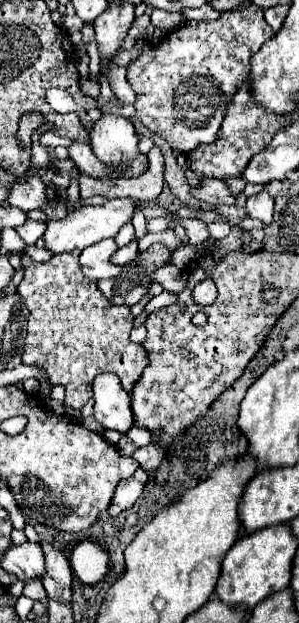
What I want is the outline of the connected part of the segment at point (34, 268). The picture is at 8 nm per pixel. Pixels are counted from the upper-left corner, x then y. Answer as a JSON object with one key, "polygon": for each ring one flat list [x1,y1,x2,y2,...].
{"polygon":[[72,250,72,252,52,256,52,260,46,262,46,264,38,264,38,262,34,262,34,260,30,260,28,256,22,254,26,276,18,286,18,294,20,294,20,298,24,300,24,304,28,306,28,312,30,312,22,362,28,364,28,366,44,368,50,388,52,386,64,386,64,390,66,390,64,406,70,406,74,410,80,410,92,398,92,382,98,374,102,374,102,372,116,374,120,378,122,386,128,392,132,392,132,388,136,386,144,368,148,366,146,356,142,360,140,346,136,346,128,338,128,318,134,318,134,314,130,312,128,306,114,306,98,290,98,284,84,276,84,272,78,264,78,256,80,256,80,252]]}

